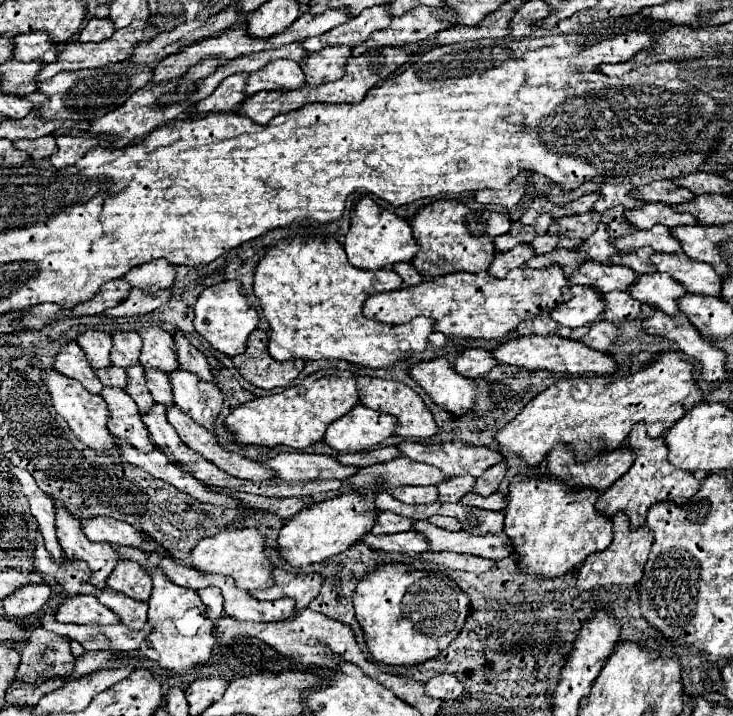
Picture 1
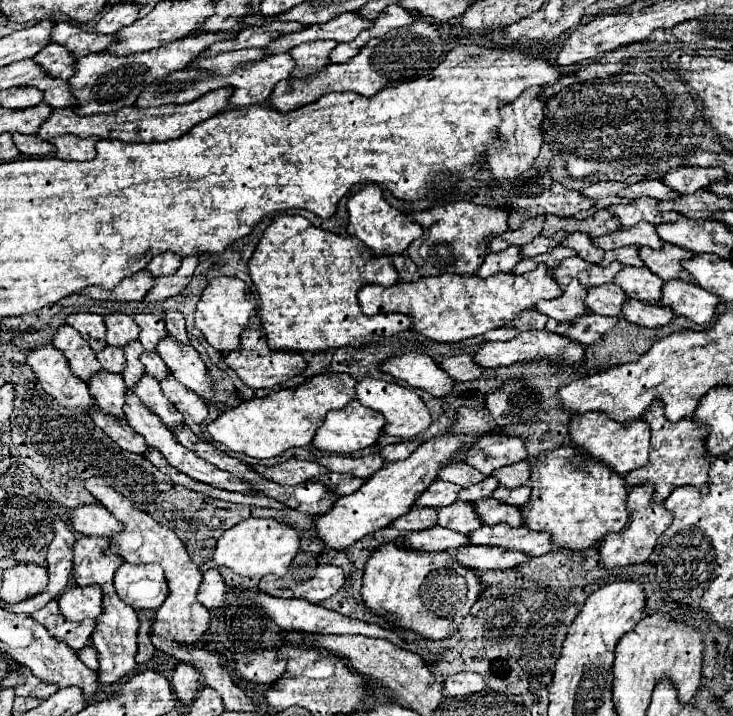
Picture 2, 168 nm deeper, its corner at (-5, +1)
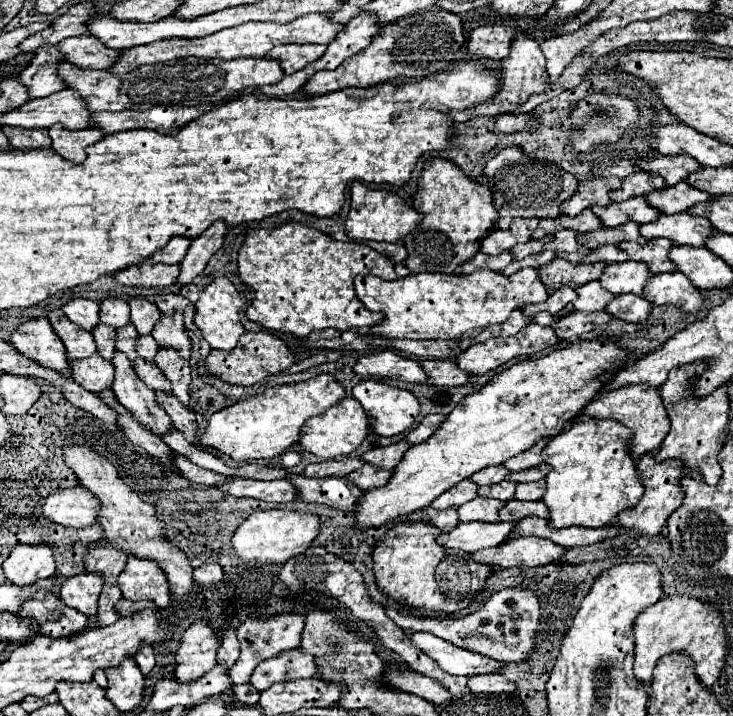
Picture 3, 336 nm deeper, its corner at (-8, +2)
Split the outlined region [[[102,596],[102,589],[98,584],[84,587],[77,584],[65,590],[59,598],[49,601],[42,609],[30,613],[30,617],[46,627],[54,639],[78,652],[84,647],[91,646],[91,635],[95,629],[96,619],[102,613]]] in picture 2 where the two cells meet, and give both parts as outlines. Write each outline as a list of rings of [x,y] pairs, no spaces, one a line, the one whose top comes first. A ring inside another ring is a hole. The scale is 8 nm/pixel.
[[[78,584],[71,589],[65,590],[64,594],[57,598],[60,612],[69,621],[83,621],[83,619],[97,619],[102,613],[102,589],[98,584],[85,585]]]
[[[57,599],[49,601],[45,607],[30,613],[31,619],[42,624],[54,639],[65,643],[71,650],[80,651],[91,646],[91,635],[95,629],[95,619],[69,621],[60,612]]]

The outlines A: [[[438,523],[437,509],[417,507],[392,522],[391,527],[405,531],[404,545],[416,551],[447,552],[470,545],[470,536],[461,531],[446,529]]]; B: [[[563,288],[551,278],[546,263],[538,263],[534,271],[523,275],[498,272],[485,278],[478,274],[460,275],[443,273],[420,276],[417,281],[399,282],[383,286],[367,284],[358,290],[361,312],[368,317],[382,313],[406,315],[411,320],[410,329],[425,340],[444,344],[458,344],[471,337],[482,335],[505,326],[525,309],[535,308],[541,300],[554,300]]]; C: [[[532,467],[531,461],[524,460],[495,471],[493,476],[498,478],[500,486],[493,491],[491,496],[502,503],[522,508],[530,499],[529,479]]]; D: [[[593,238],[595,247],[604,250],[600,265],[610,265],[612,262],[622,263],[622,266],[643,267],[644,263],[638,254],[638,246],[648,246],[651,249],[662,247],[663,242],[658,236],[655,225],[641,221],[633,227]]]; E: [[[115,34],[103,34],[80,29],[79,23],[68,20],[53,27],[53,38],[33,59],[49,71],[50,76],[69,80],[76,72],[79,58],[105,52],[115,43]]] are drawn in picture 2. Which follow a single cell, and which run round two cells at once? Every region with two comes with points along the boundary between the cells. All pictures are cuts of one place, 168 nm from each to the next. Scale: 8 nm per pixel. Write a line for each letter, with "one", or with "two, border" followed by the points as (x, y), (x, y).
A: two, border (436, 525), (421, 530), (406, 533)
B: one
C: two, border (528, 484), (519, 484), (514, 487), (500, 486)
D: two, border (636, 248), (633, 245), (624, 245), (604, 252)
E: two, border (51, 42), (63, 44), (78, 58)

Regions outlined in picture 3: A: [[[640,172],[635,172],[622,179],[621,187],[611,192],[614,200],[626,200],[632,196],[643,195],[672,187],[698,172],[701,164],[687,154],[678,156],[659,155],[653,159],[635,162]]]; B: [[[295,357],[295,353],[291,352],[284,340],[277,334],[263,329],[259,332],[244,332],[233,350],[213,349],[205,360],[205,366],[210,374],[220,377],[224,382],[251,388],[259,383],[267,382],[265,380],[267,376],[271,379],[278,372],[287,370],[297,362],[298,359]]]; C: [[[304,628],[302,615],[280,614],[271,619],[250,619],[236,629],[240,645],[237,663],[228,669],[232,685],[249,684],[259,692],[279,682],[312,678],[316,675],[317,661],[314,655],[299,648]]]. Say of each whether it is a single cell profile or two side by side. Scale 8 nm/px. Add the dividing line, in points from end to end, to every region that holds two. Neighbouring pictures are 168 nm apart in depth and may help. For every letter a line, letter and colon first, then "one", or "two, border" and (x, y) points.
A: two, border (641, 171), (658, 173), (666, 186)
B: one
C: two, border (298, 648), (274, 654), (265, 659), (250, 675), (250, 682)

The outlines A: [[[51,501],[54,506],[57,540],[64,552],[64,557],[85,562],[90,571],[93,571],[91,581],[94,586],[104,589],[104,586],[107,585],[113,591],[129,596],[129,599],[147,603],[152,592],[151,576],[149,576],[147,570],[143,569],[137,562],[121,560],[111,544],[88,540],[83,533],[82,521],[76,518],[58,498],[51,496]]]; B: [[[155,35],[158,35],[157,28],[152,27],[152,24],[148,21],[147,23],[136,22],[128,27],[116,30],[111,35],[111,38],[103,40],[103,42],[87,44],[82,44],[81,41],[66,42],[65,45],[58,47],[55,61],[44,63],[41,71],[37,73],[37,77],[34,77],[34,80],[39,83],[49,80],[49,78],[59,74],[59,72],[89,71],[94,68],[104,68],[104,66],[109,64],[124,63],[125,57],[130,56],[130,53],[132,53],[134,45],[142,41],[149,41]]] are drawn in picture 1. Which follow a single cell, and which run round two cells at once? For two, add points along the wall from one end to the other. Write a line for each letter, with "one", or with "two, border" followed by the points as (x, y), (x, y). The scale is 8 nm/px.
A: two, border (120, 559), (106, 577), (106, 584)
B: one

